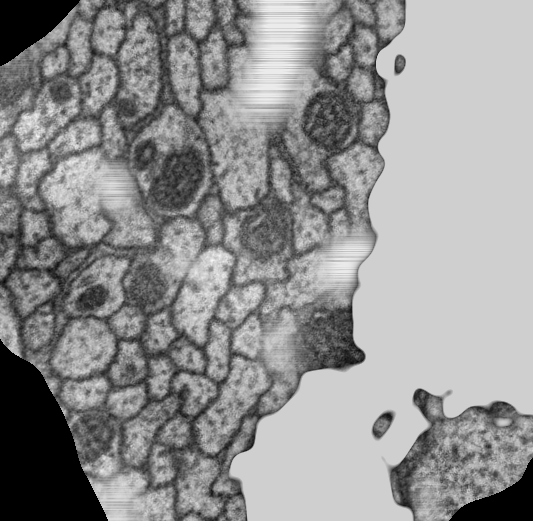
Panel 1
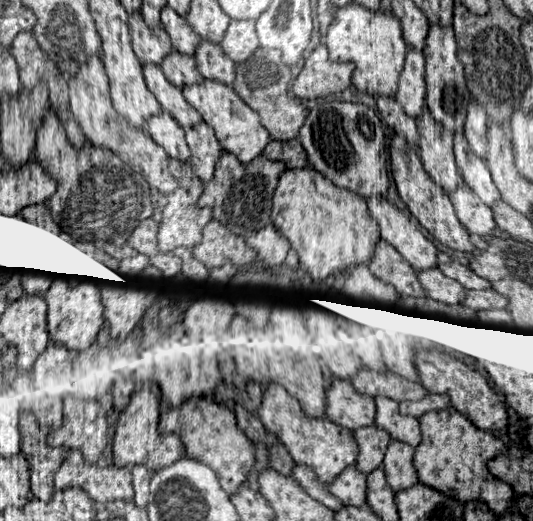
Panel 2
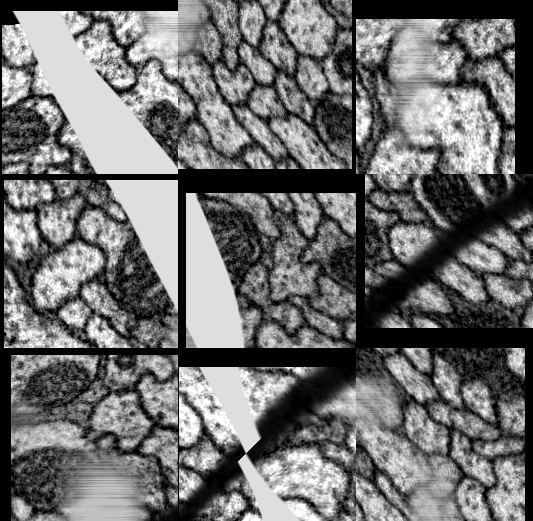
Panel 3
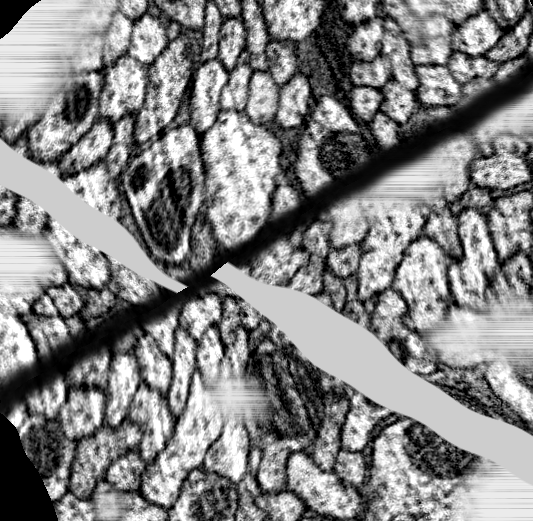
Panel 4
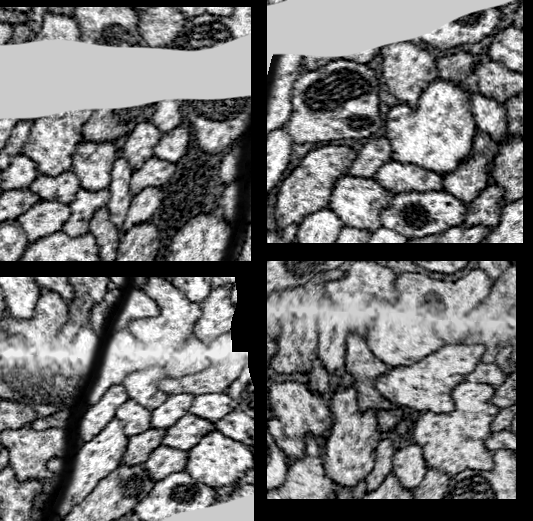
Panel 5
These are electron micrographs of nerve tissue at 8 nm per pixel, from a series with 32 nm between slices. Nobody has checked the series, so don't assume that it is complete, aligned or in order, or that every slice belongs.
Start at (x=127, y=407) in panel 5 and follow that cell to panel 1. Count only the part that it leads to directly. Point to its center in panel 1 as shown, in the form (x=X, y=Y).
(x=185, y=355)

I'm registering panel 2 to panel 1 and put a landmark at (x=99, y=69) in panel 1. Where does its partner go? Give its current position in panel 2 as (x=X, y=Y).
(x=445, y=165)

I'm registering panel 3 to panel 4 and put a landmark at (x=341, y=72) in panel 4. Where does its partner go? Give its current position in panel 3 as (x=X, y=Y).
(x=457, y=360)

